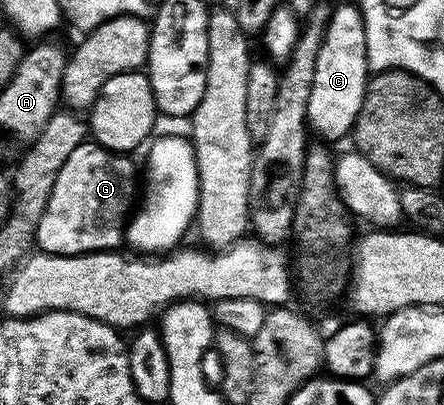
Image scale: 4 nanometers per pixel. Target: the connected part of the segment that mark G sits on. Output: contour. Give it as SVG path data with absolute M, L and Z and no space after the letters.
M85 139L60 167L51 189L46 210L38 225L37 248L58 257L77 257L83 253L104 253L119 248L126 236L130 204L134 201L134 165L125 153L112 153L93 139Z

